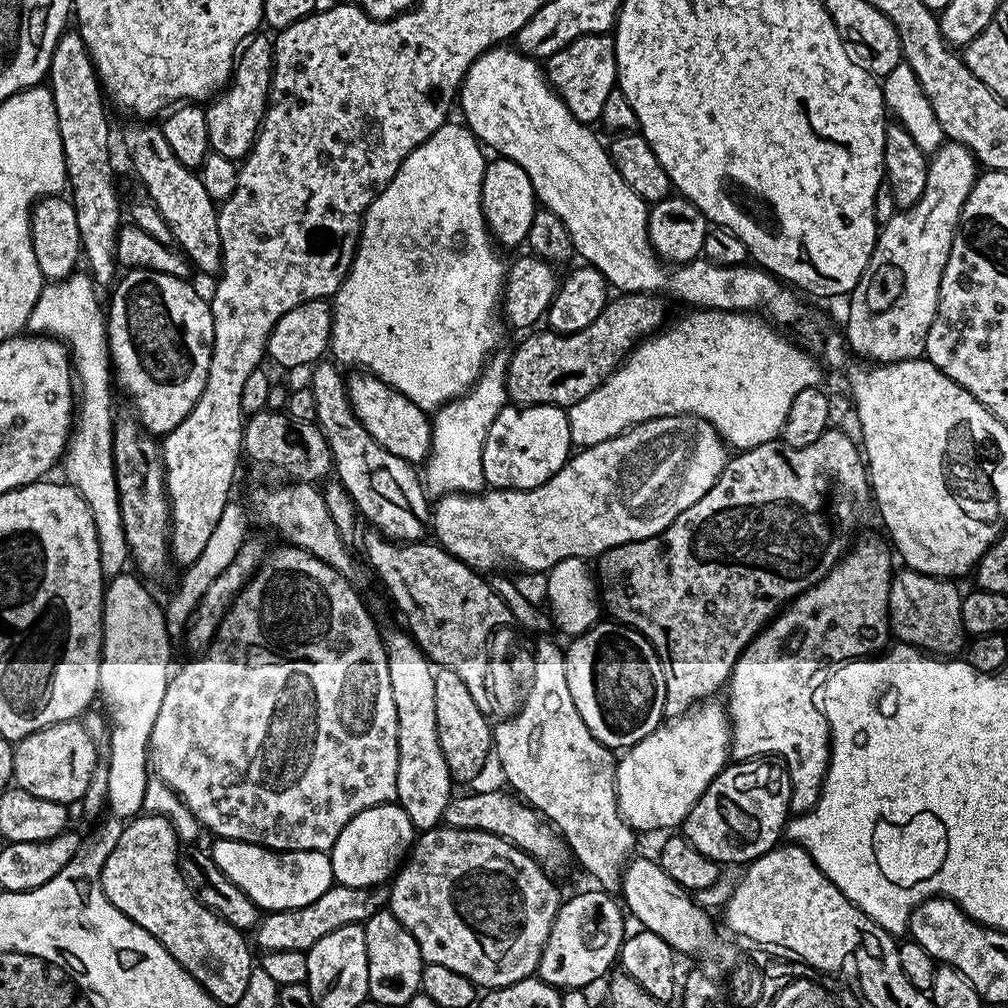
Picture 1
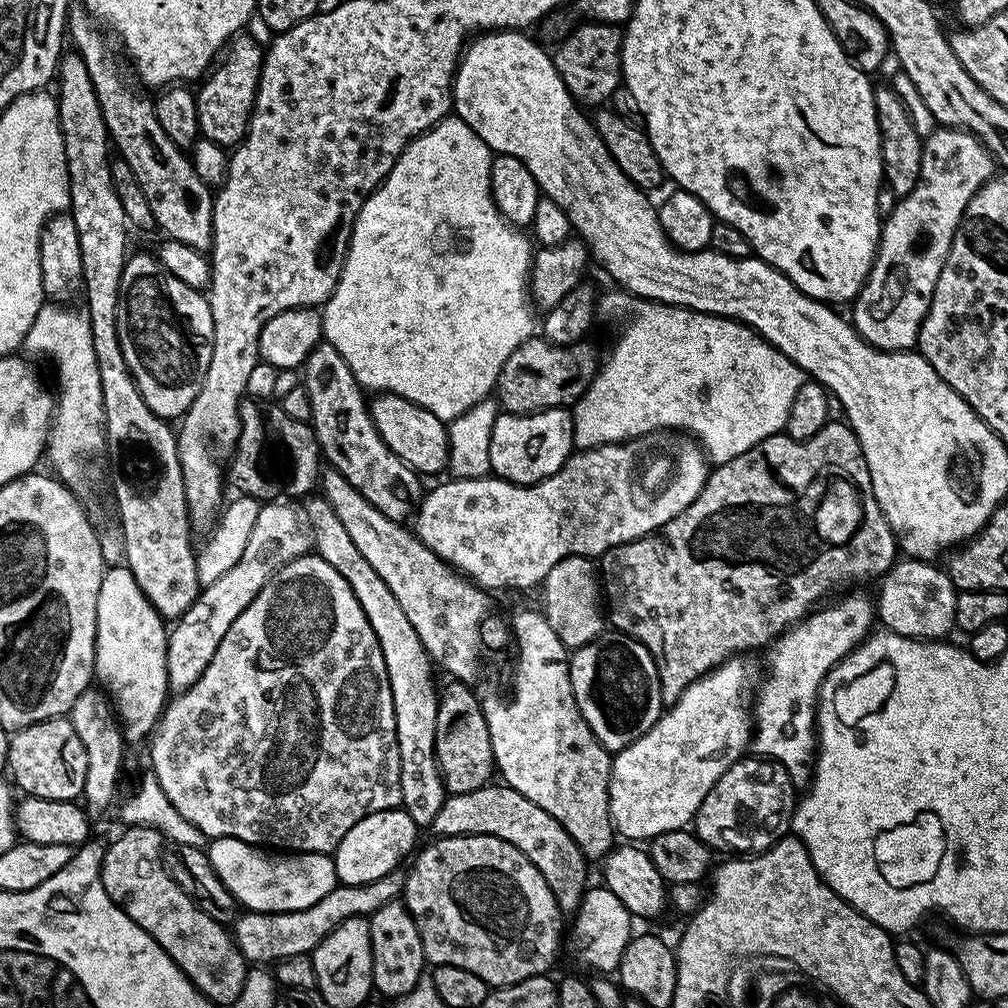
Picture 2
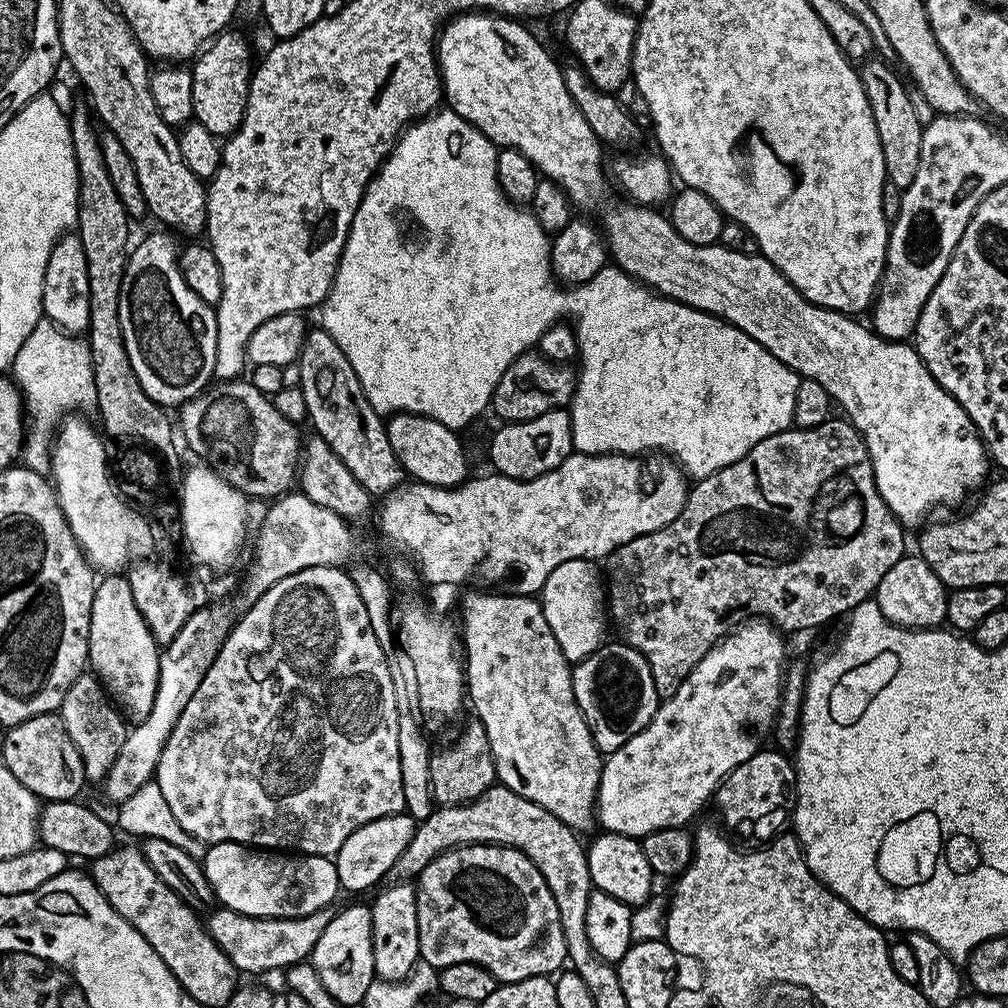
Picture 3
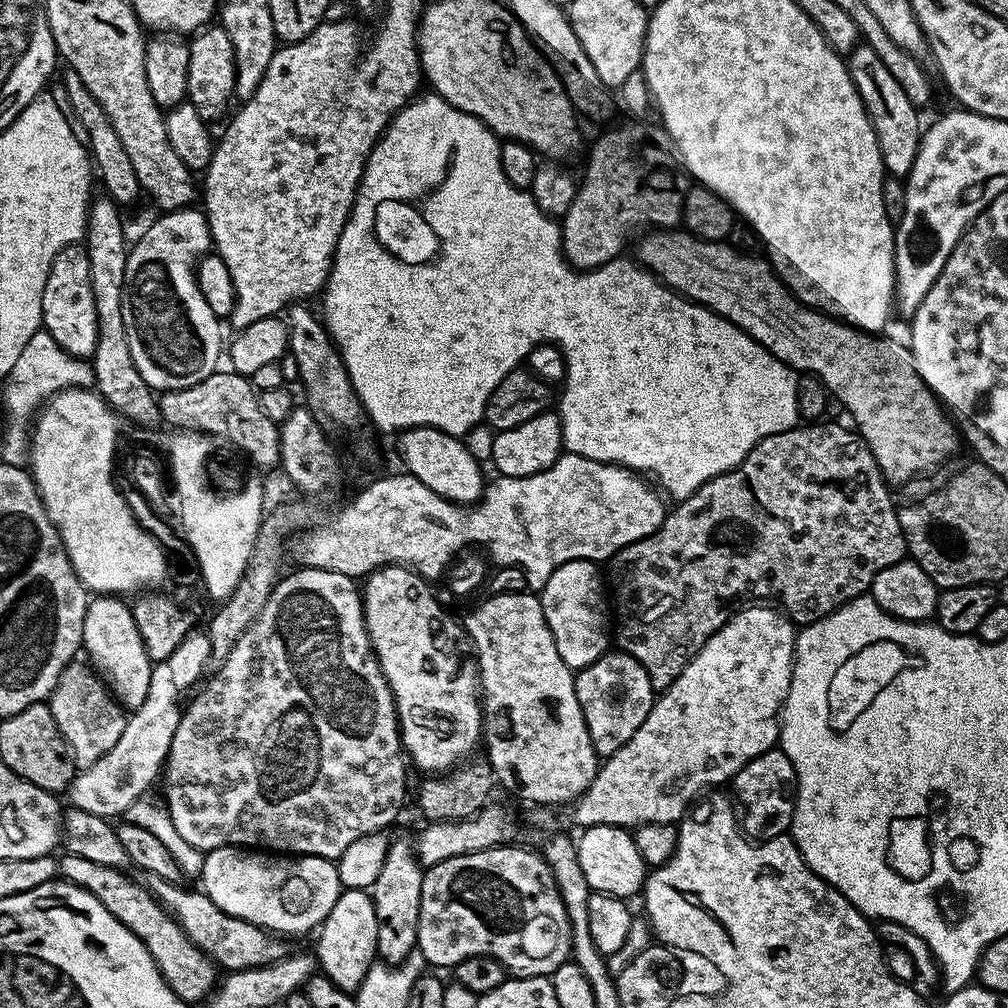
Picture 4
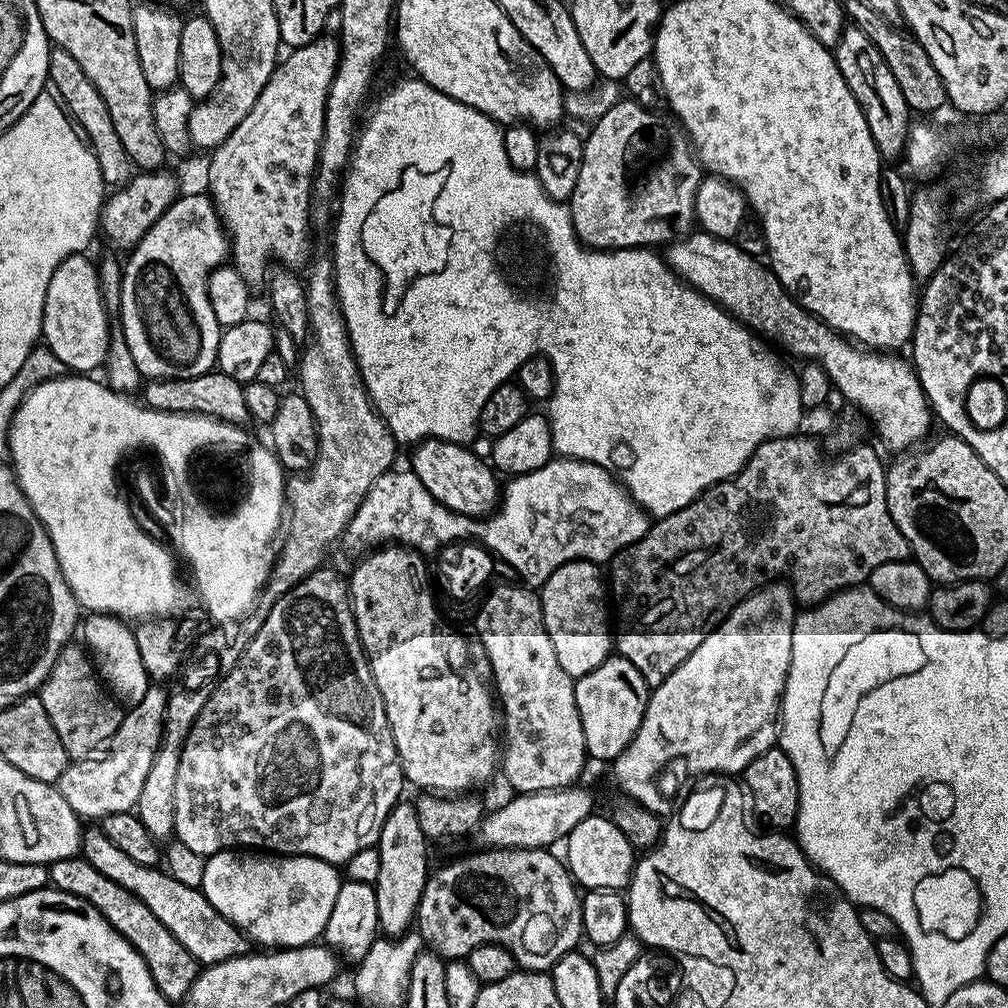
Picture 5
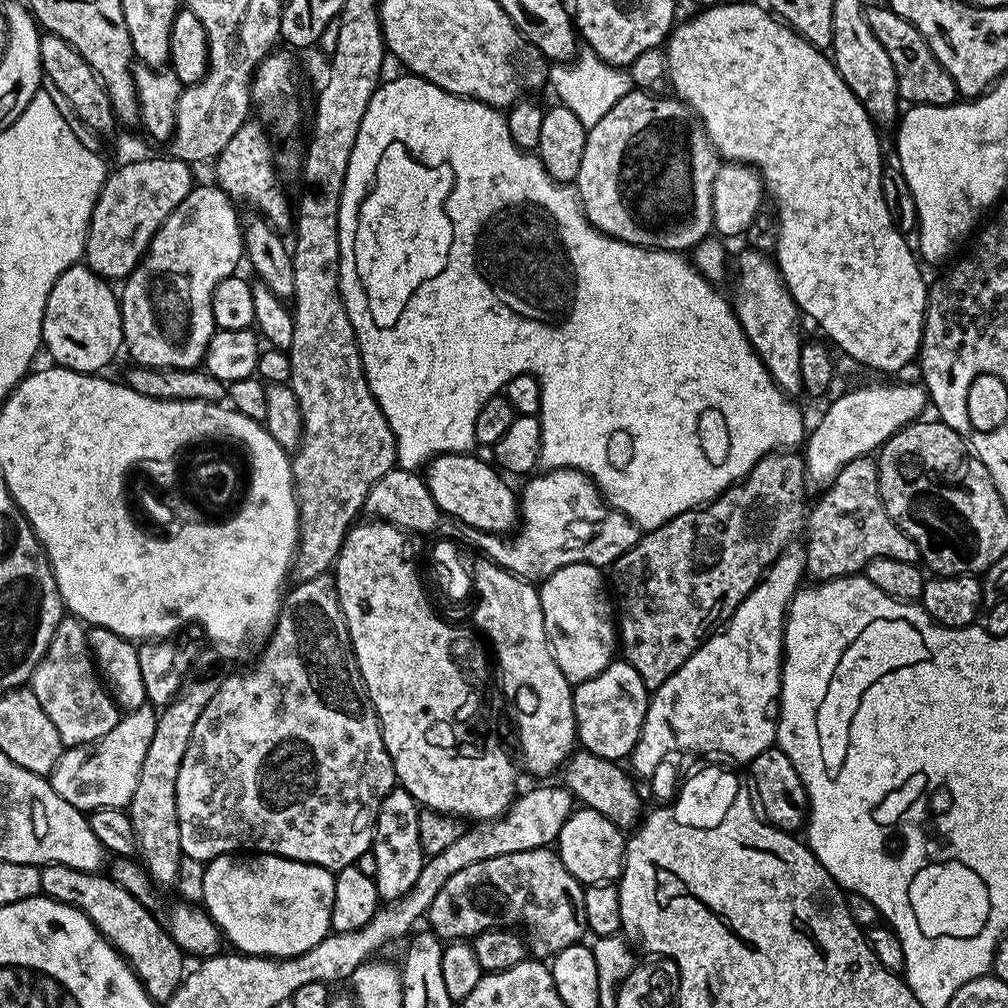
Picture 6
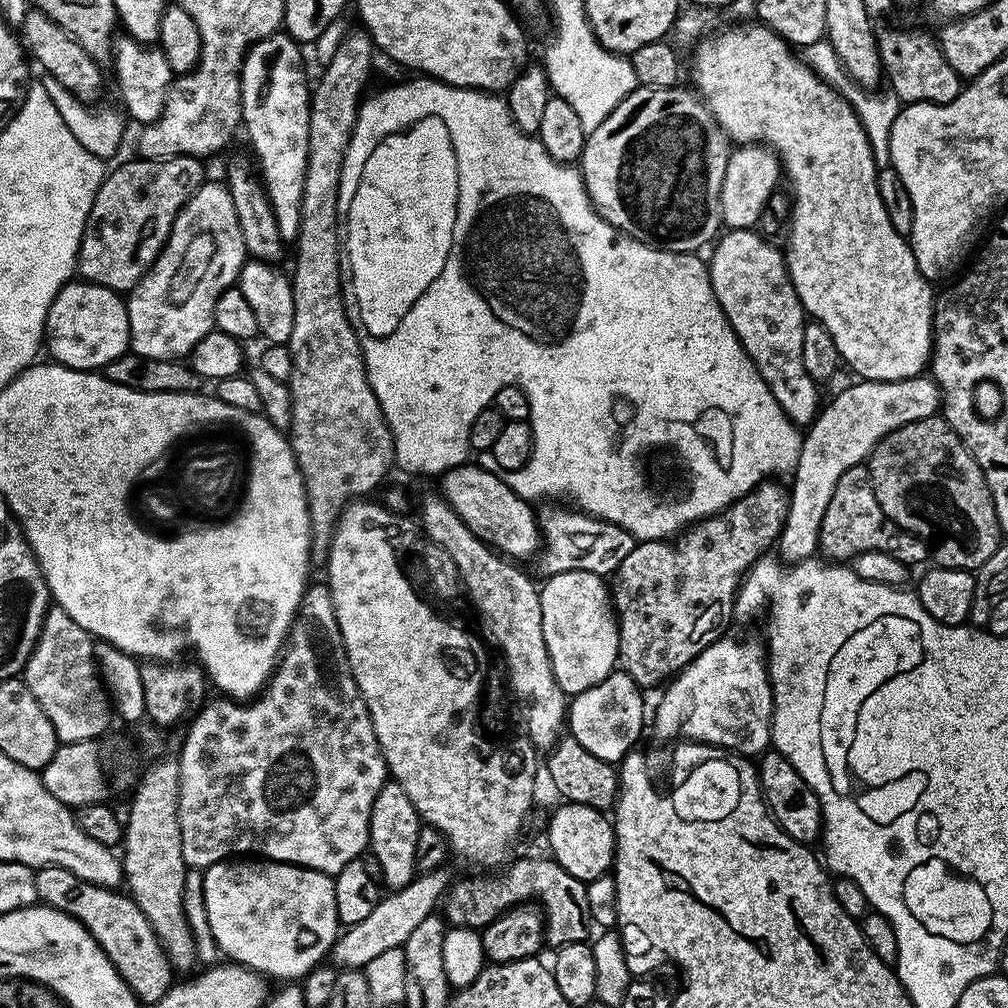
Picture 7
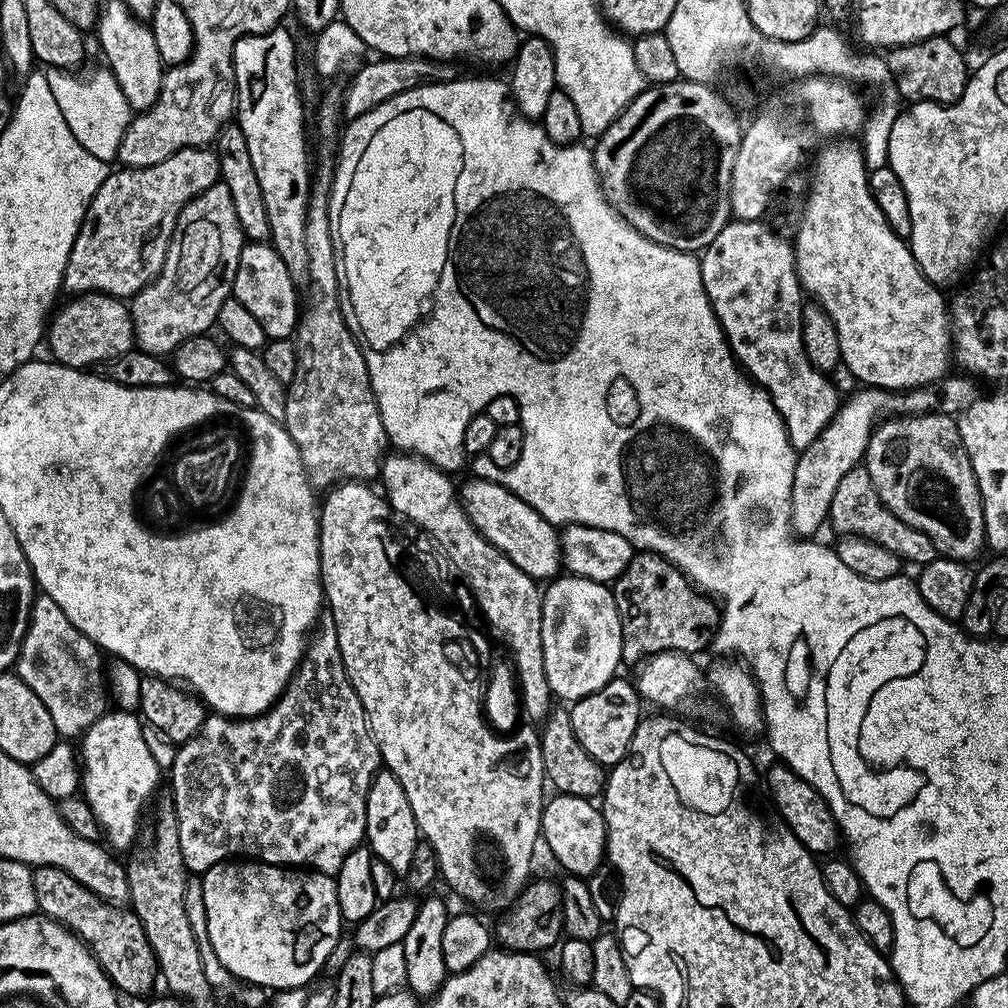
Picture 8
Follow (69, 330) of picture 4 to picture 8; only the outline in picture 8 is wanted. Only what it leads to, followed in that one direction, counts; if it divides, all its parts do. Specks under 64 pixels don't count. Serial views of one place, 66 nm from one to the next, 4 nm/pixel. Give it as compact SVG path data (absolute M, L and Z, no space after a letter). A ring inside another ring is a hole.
M85 292L73 295L62 304L55 309L46 328L46 348L48 344L55 363L84 370L126 354L133 348L132 314L123 299L107 296L105 292Z

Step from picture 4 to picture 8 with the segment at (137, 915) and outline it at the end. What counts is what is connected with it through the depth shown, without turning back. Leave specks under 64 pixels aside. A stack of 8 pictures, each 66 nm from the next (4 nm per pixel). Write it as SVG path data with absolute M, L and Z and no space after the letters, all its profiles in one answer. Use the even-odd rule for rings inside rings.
M39 865L33 871L32 881L37 909L49 920L57 920L63 928L70 929L87 944L92 957L111 980L117 993L125 997L149 995L147 992L158 984L158 969L154 950L150 950L150 942L146 938L146 930L142 930L142 922L135 912L100 899L86 886L82 886L78 878L61 868Z

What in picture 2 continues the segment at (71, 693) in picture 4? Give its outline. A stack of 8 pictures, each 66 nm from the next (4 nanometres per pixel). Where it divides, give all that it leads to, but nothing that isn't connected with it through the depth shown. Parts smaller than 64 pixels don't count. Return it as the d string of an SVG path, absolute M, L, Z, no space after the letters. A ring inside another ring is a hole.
M100 690L84 692L74 702L70 719L74 730L78 730L78 738L82 738L82 746L86 746L86 782L82 793L82 804L89 817L96 818L112 803L113 805L117 803L116 787L120 784L120 770L124 766L124 747L126 747L122 725L109 697Z

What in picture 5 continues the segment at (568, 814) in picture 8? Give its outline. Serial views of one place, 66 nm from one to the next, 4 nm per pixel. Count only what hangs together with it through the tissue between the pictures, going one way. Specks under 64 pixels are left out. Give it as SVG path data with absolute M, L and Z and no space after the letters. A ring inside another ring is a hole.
M593 814L578 822L578 826L570 830L566 847L566 867L581 889L624 890L632 881L637 853L632 844L626 842L626 834L622 834L622 830L618 830L618 826L607 815Z

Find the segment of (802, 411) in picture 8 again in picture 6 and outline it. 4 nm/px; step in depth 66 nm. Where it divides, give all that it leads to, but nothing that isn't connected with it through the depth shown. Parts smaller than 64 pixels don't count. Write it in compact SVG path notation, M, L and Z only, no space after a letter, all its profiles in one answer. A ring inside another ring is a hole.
M745 251L734 260L736 285L733 286L732 292L730 291L732 311L736 313L750 346L756 351L776 385L786 393L799 393L802 389L802 370L798 370L802 343L800 337L802 313L796 307L790 290L784 285L775 259L769 258L763 252Z

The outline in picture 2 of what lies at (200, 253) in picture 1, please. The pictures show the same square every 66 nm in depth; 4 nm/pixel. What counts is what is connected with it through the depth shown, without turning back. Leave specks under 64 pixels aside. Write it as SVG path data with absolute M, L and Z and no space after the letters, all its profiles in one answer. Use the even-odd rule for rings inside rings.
M83 6L73 7L68 13L66 32L70 37L71 47L79 53L90 70L90 82L94 82L94 94L98 94L98 106L102 106L102 118L106 122L106 130L111 143L118 151L119 159L126 161L130 170L134 170L134 178L138 178L138 186L142 186L142 194L146 194L146 202L150 202L150 210L156 219L156 228L164 231L163 235L170 240L186 242L194 250L207 253L212 246L212 201L213 189L207 188L194 174L191 159L170 138L166 138L166 130L158 123L151 99L143 96L141 85L138 83L133 69L123 59L116 57L114 49L108 45L108 40L96 29L97 21L89 16Z

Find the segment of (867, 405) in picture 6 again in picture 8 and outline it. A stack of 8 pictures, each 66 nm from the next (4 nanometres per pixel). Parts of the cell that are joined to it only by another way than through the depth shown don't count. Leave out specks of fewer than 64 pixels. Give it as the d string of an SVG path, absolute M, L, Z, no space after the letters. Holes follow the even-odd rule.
M949 375L947 379L939 381L938 387L909 388L903 392L889 392L882 388L864 386L849 395L836 409L834 418L822 430L822 434L818 434L818 438L814 438L814 442L810 442L810 446L803 449L796 457L791 499L792 515L790 517L793 533L800 538L815 537L814 534L819 530L820 523L825 523L828 520L828 511L832 508L834 494L838 490L838 482L842 482L842 478L846 478L848 471L857 467L863 461L864 451L868 448L868 443L878 422L883 422L894 416L921 416L927 412L935 412L937 409L945 414L963 414L978 398L978 392L976 392L975 386L972 385L975 383L971 379L968 379L965 375L959 375Z

